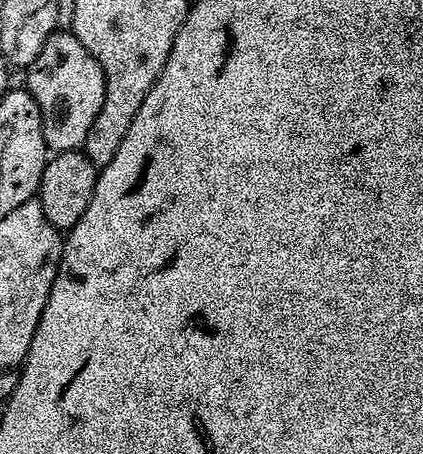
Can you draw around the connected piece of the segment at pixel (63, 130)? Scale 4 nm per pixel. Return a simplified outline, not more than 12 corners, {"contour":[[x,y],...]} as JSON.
{"contour":[[74,32],[26,69],[55,154],[82,149],[105,78]]}

